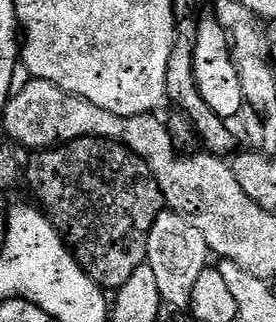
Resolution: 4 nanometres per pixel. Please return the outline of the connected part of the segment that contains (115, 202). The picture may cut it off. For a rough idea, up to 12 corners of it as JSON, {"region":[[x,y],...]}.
{"region":[[98,136],[24,183],[103,290],[146,263],[166,207],[145,159]]}

